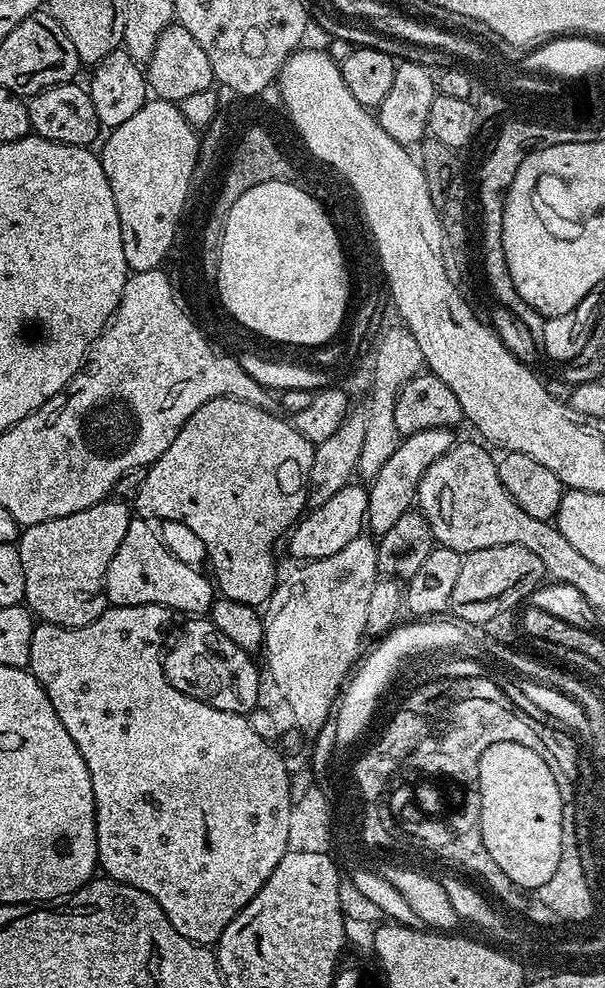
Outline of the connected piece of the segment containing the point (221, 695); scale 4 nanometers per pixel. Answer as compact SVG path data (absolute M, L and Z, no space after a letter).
M192 618L180 632L176 645L163 653L166 678L182 694L198 702L226 710L247 714L261 703L260 672L256 669L253 653L242 650L226 638L208 618Z

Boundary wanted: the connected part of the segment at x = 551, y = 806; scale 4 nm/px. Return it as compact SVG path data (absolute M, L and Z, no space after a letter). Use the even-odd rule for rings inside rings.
M513 740L508 742L498 742L486 749L480 758L480 777L478 783L478 793L482 798L482 815L483 815L483 833L482 842L485 843L485 848L490 852L490 857L494 858L495 862L502 866L502 870L506 872L507 877L512 879L523 890L536 890L543 883L550 880L551 875L558 870L559 855L561 853L561 835L562 835L562 812L563 800L566 797L565 793L560 792L560 784L558 781L557 773L550 770L550 766L546 764L530 749L525 746L519 745Z

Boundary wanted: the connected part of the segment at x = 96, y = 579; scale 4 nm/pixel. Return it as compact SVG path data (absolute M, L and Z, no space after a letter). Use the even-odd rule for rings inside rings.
M105 498L86 510L66 514L66 518L27 525L19 533L18 547L22 574L26 574L24 600L33 617L63 628L81 628L100 617L109 607L104 593L106 570L110 570L110 558L126 538L132 519L125 501Z

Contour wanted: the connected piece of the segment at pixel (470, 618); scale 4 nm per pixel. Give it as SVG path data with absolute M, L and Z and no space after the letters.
M511 544L510 546L490 546L486 550L474 550L464 556L462 570L454 582L454 594L450 605L451 615L457 621L465 620L477 626L484 626L486 625L484 623L496 620L493 612L498 612L500 608L508 610L507 604L519 600L524 593L528 594L529 589L536 590L543 580L546 580L546 573L542 561L538 558L538 554L526 550L526 546Z

